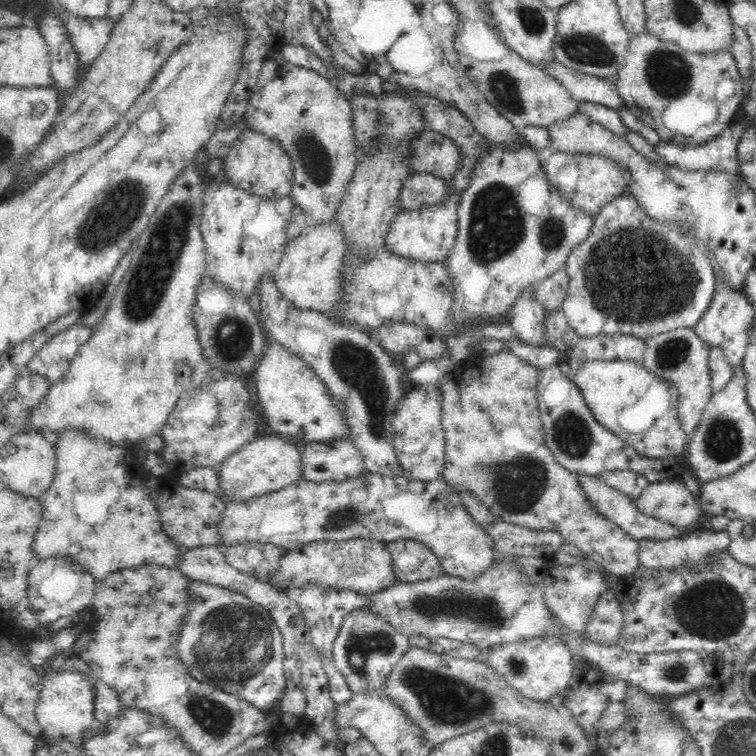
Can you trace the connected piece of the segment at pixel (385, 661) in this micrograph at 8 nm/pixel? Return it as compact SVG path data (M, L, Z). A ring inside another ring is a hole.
M362 607L344 618L337 639L333 642L333 660L335 668L344 676L354 695L374 693L383 690L387 677L406 655L408 648L409 637L374 614L369 607Z

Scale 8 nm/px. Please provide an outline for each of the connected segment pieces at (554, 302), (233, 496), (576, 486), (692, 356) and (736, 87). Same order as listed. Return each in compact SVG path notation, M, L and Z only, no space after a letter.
M560 268L546 280L536 284L533 297L544 307L546 312L561 308L569 285L569 276L565 268Z
M279 435L255 438L224 460L217 466L217 473L221 491L228 502L244 502L289 487L302 479L302 454L297 443Z
M502 349L491 357L475 357L474 353L472 353L470 358L466 360L460 368L456 368L452 374L448 374L448 376L442 380L440 386L440 389L443 392L441 423L443 424L446 439L446 465L442 477L452 488L454 488L454 490L456 490L456 492L460 493L463 492L463 490L467 490L472 496L478 497L486 504L488 510L496 518L502 519L504 522L509 522L510 524L517 524L518 526L534 529L535 531L552 530L554 532L559 532L562 537L564 537L566 543L578 547L583 554L600 564L603 571L618 575L619 577L631 575L640 566L638 541L634 540L630 535L618 528L617 524L614 524L614 522L602 516L601 513L593 507L593 504L589 501L588 493L586 493L585 488L580 485L580 479L578 479L579 474L570 472L562 465L558 464L554 455L552 455L552 451L545 443L545 432L543 431L541 414L537 403L538 375L538 368L530 366L527 362L522 362L522 360L509 349Z
M676 328L672 332L649 336L644 340L646 350L641 360L656 376L669 380L678 389L678 420L684 432L691 438L702 420L703 410L713 395L709 367L709 345L693 328Z
M646 30L630 37L624 64L614 81L624 107L653 128L662 143L681 147L704 145L720 136L744 100L741 76L731 50L688 52Z

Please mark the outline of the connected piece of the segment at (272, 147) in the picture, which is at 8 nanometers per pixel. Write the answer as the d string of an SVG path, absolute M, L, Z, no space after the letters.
M244 129L231 144L224 167L231 184L250 194L278 198L291 195L294 169L290 157L280 143L260 131Z

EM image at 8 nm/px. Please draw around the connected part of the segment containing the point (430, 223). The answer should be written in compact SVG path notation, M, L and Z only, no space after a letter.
M452 188L448 199L442 204L434 204L424 209L401 211L390 225L385 236L386 249L392 255L402 256L408 259L422 262L447 261L454 244L456 244L459 217L457 210L460 204L460 194Z

